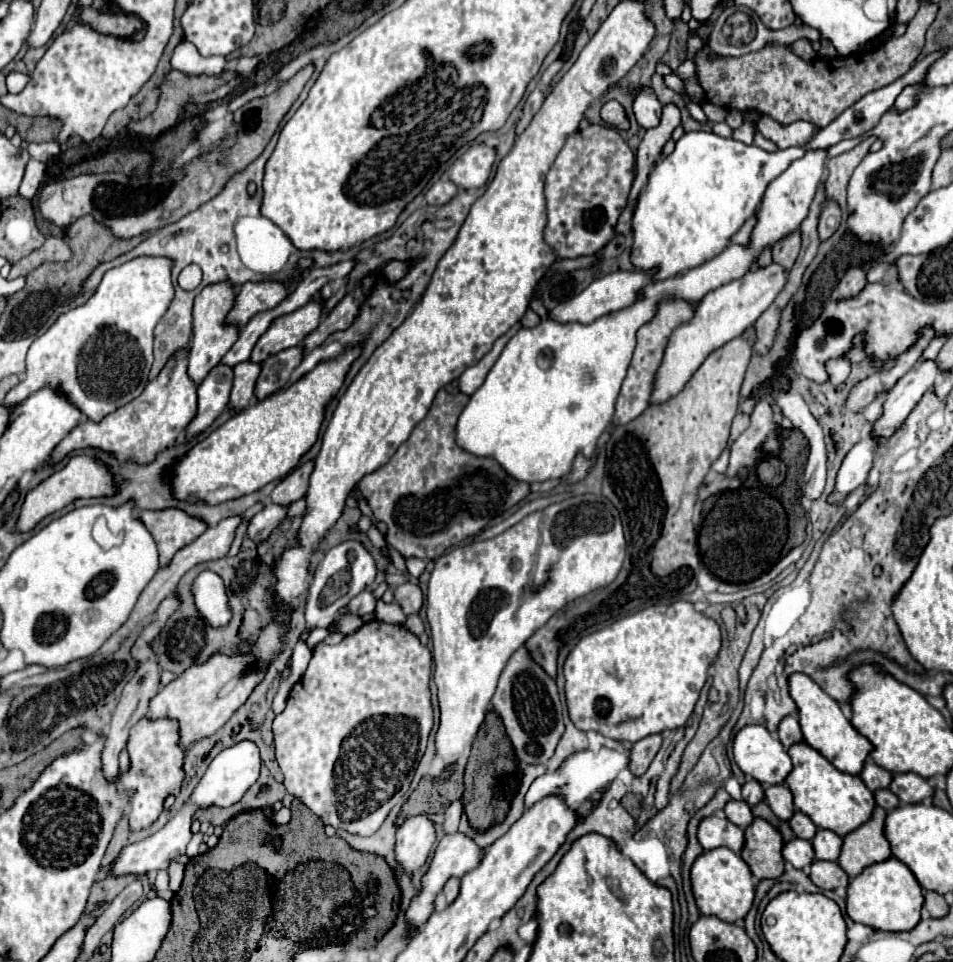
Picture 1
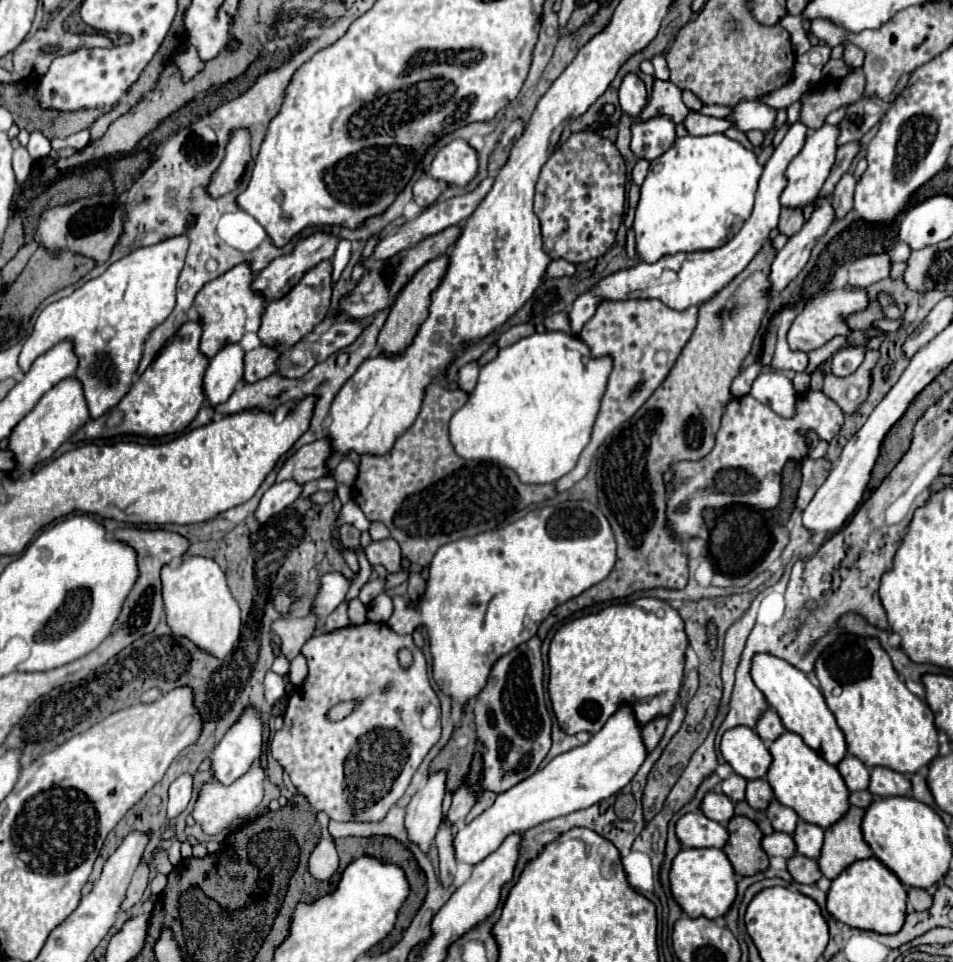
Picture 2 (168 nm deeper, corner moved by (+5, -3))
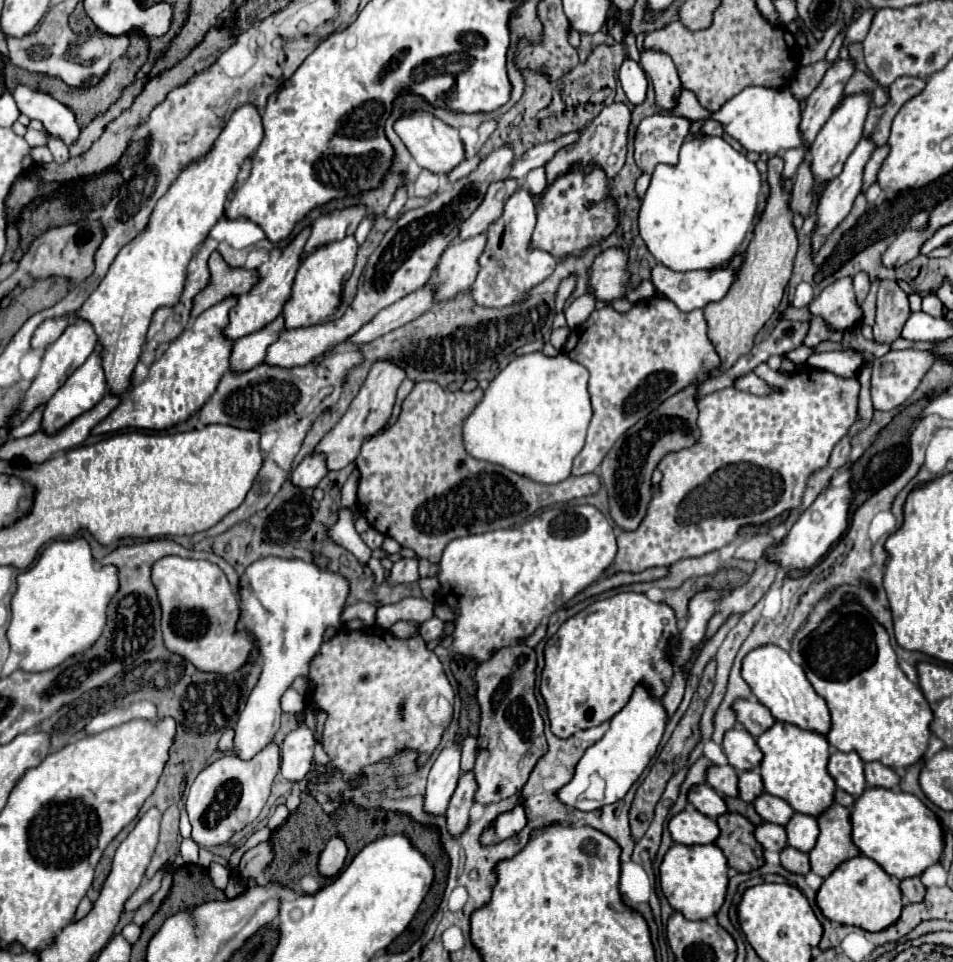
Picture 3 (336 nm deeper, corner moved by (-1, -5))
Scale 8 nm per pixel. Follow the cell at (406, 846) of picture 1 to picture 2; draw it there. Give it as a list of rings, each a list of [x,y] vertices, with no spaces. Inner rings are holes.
[[[432,771],[422,789],[412,797],[406,809],[406,831],[410,841],[428,851],[442,819],[442,799],[446,795],[446,771]]]

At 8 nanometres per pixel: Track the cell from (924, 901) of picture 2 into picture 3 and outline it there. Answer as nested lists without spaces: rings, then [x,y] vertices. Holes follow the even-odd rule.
[[[918,877],[912,879],[904,879],[900,883],[902,895],[904,895],[904,903],[922,903],[924,895],[926,895],[926,887],[922,885],[922,881]]]

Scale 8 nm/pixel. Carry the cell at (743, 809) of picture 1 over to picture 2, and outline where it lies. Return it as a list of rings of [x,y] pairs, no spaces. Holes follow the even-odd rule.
[[[710,791],[702,799],[702,813],[708,819],[726,825],[726,821],[730,821],[730,817],[734,817],[734,803],[726,795]]]

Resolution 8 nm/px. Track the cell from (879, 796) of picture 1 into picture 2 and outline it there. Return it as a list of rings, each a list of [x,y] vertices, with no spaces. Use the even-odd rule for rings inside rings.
[[[854,791],[848,795],[848,803],[860,809],[866,809],[872,803],[872,795],[868,791]]]

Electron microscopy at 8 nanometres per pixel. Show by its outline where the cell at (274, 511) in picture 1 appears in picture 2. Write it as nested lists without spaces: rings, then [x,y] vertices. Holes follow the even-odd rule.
[[[292,479],[274,483],[264,493],[264,497],[262,497],[254,515],[258,517],[258,521],[268,521],[268,517],[272,517],[274,513],[280,513],[282,509],[286,509],[286,505],[294,503],[300,497],[300,493],[302,493],[302,485],[298,485]]]

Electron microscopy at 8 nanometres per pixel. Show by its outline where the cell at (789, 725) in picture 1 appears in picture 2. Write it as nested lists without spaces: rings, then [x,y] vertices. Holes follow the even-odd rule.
[[[766,707],[766,711],[760,715],[760,719],[756,721],[756,733],[762,741],[772,743],[776,737],[780,737],[784,733],[784,725],[778,717],[778,713],[774,713],[774,709]]]

